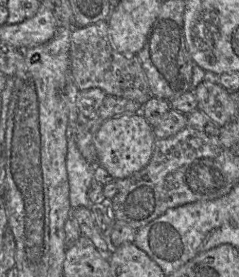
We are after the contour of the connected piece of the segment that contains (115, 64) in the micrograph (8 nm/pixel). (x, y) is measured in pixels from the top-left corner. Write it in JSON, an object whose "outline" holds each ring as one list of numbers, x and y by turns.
{"outline":[[99,21,85,27,74,27,70,40,70,71,79,90,100,88,107,95,145,104,153,97,145,71,137,54,116,51,109,39,109,24]]}

